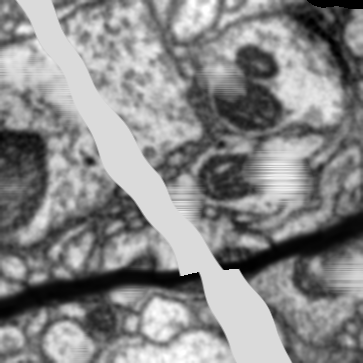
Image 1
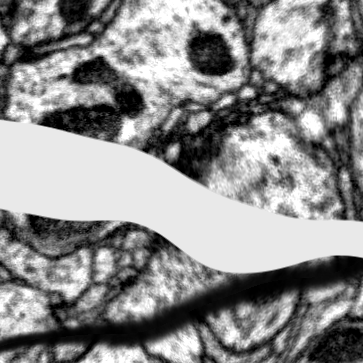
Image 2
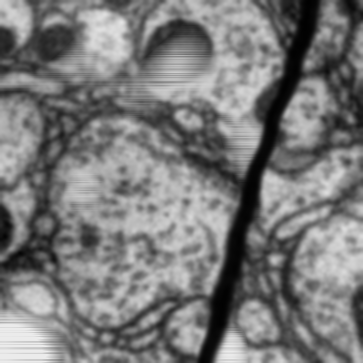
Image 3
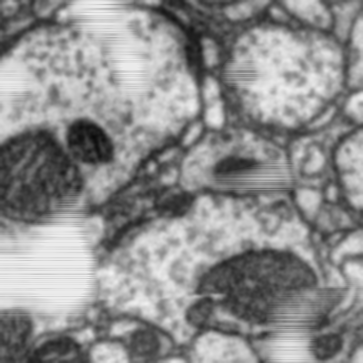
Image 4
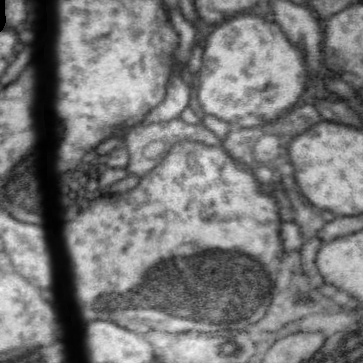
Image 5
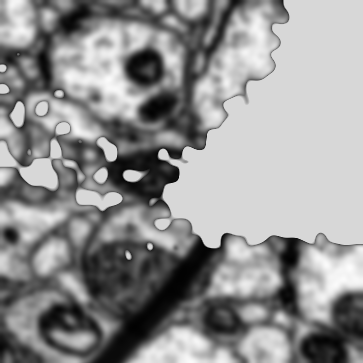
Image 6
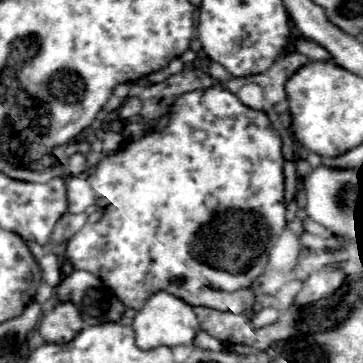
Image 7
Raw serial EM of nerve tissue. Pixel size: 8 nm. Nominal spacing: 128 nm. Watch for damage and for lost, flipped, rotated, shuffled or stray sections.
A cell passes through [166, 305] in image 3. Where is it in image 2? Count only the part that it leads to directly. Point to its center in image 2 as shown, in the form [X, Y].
[214, 351]

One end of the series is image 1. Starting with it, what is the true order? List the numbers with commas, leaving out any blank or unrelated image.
1, 6, 4, 5, 7, 2, 3

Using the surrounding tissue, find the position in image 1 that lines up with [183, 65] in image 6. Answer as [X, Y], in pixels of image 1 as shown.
[216, 61]

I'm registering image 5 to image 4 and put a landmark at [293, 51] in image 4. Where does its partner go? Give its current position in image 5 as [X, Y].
[262, 45]

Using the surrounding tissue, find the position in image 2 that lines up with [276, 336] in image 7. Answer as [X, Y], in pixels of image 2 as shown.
[320, 362]

